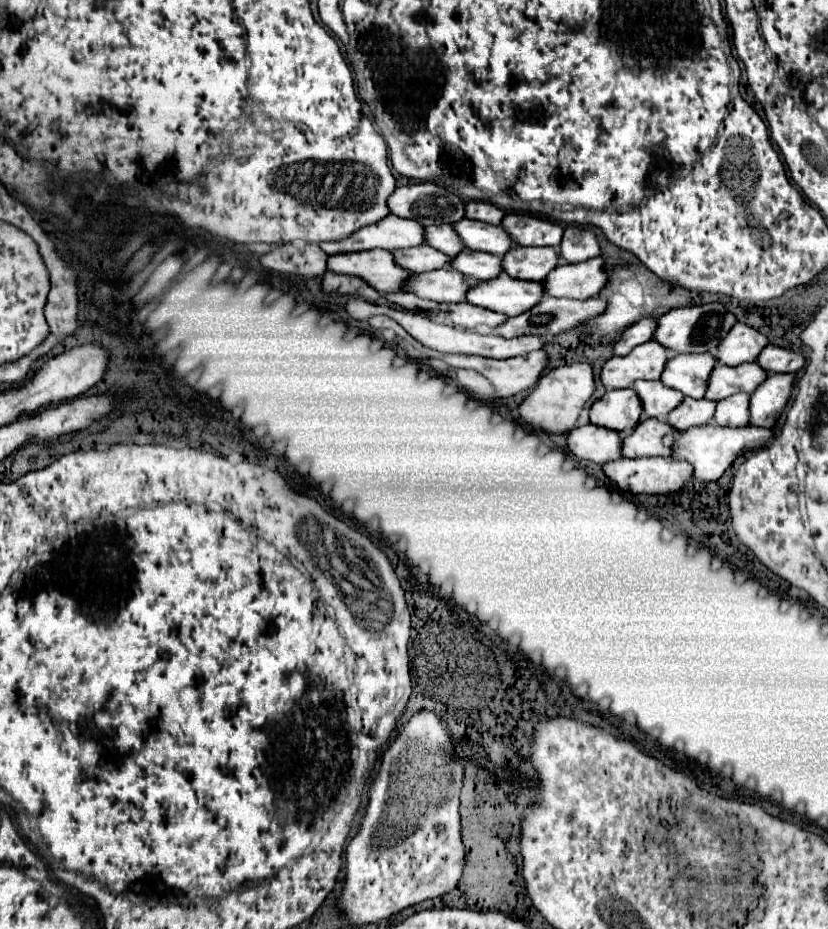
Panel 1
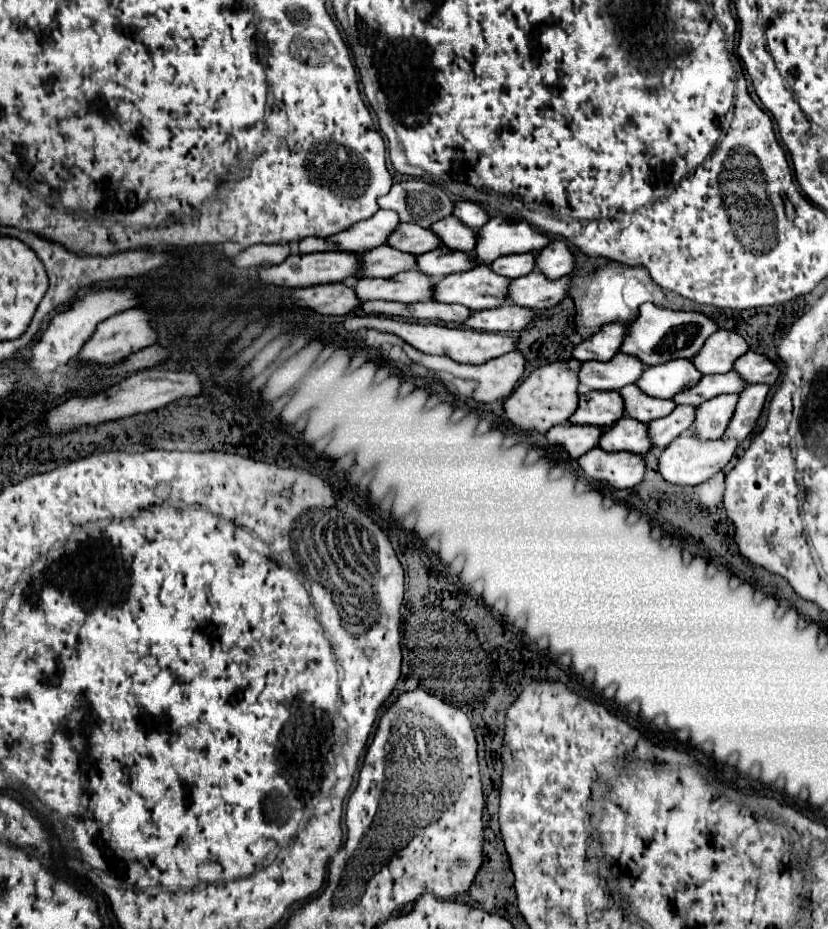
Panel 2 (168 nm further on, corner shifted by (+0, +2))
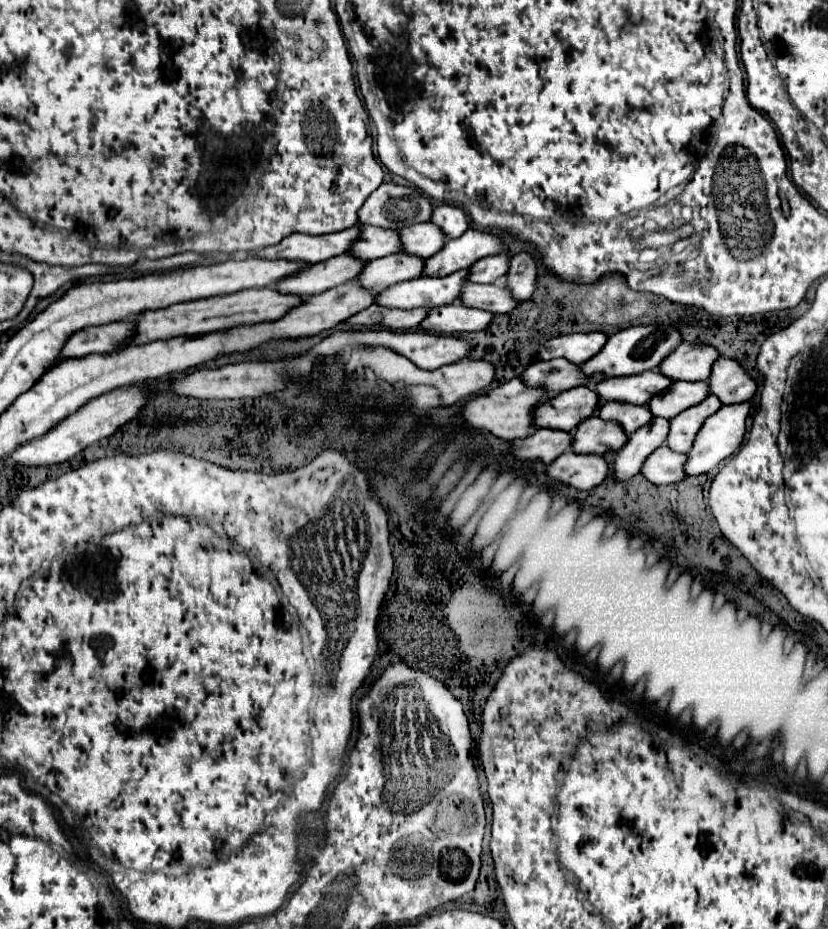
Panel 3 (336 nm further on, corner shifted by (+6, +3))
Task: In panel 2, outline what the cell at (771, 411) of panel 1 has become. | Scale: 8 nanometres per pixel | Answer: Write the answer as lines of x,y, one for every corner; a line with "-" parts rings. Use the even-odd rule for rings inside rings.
754,384
754,386
748,386
746,390
742,390
740,400
734,410
734,416
732,416
726,432
722,434
722,438
724,440
734,438
734,440
742,442
754,430
766,396
768,396
766,384

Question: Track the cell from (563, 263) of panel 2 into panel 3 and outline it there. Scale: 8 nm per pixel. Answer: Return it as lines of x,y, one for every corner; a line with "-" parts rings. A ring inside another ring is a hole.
520,251
510,259
510,271
506,287
518,301
526,301
532,297
538,281
538,261
530,251

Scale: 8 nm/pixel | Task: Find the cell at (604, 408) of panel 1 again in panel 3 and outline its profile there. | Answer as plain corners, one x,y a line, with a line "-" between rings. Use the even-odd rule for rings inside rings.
574,387
558,397
542,403
540,409
534,411
536,425
550,427
550,429
564,429
574,431
578,423
592,417
598,409
598,393
588,387

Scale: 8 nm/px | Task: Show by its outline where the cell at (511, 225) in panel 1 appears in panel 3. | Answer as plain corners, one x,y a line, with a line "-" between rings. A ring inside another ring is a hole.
468,229
464,235
456,239
448,239
442,251
426,259
424,265
424,275
430,277
444,277
460,269
472,267
478,259
496,255
502,249
502,237
492,233
492,231
478,231
478,229

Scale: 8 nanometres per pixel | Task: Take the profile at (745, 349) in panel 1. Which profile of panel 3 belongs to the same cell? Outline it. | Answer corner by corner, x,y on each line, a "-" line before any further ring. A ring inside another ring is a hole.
682,343
664,359
660,371
674,381
708,381
712,363
720,357
718,349
704,343

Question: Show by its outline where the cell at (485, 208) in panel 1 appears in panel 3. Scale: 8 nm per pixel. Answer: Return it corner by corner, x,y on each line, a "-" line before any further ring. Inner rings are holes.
438,205
432,215
432,223
436,223
448,237
460,237
468,227
468,215
456,205

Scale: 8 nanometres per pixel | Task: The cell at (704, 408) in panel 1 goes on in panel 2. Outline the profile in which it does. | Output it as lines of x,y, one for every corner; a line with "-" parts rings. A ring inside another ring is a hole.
676,406
672,414
658,418
648,424
648,436
652,440
652,446
666,448
676,436
690,430
694,422
694,406

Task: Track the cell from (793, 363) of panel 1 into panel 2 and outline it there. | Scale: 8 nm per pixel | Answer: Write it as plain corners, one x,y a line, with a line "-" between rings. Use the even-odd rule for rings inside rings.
756,352
742,354
734,362
734,370
746,382
746,386
752,386
752,384
768,384
768,386
772,386
780,376
778,366
772,364
766,356
756,354

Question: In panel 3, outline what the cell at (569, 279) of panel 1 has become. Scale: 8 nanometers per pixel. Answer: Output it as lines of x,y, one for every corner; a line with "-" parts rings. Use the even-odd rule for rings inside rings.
464,283
462,291
462,303
468,307
486,309
492,313
510,313
514,307
520,305
512,297
512,291
504,285
476,285
476,283

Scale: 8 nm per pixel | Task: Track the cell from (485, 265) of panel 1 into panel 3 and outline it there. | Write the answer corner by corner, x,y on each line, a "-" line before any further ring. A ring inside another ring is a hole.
408,253
386,255
382,259
370,261
358,275
358,283
368,289
386,289
390,285
418,279
424,271
424,259

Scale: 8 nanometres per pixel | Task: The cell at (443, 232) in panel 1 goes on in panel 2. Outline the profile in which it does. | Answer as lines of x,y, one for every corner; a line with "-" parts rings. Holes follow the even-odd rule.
398,224
398,228
388,236
388,244
396,250
418,256
422,252
430,252
438,248
440,240
438,236
434,236
434,232
428,232
418,224

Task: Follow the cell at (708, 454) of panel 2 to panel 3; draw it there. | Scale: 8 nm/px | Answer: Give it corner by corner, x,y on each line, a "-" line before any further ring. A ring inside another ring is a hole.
662,445
650,455
650,459
644,461
642,473
654,485
678,483
686,477
686,471
684,471
686,461
688,461
688,455
672,451
668,445

